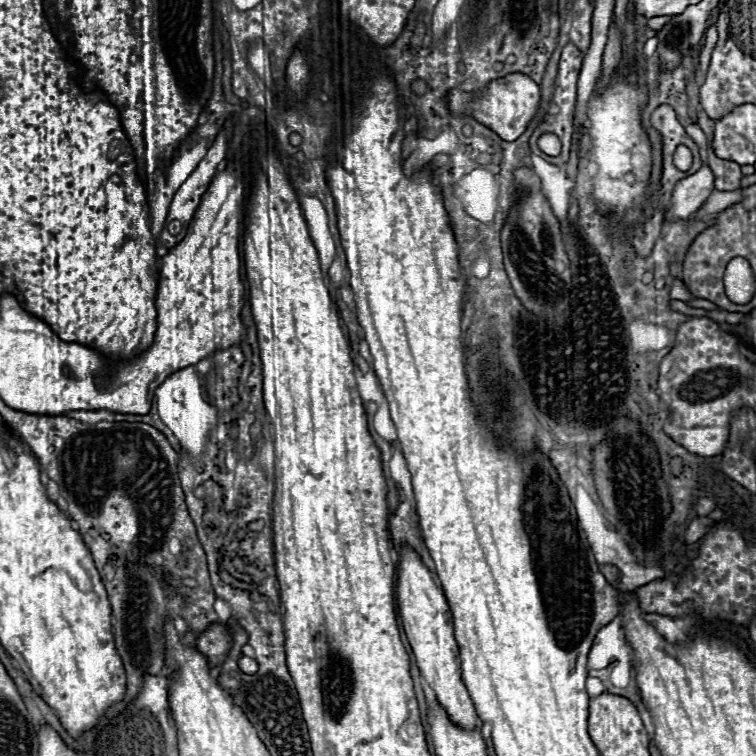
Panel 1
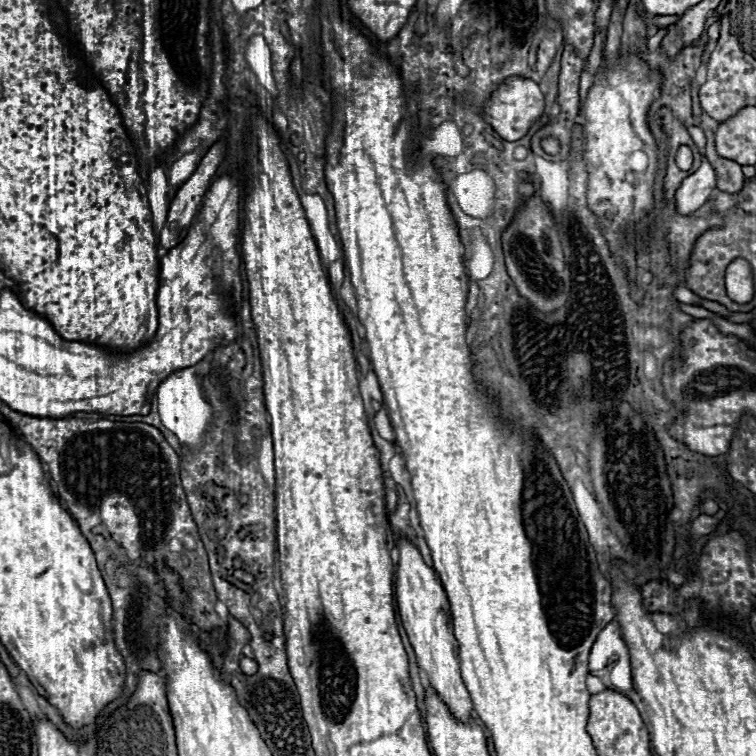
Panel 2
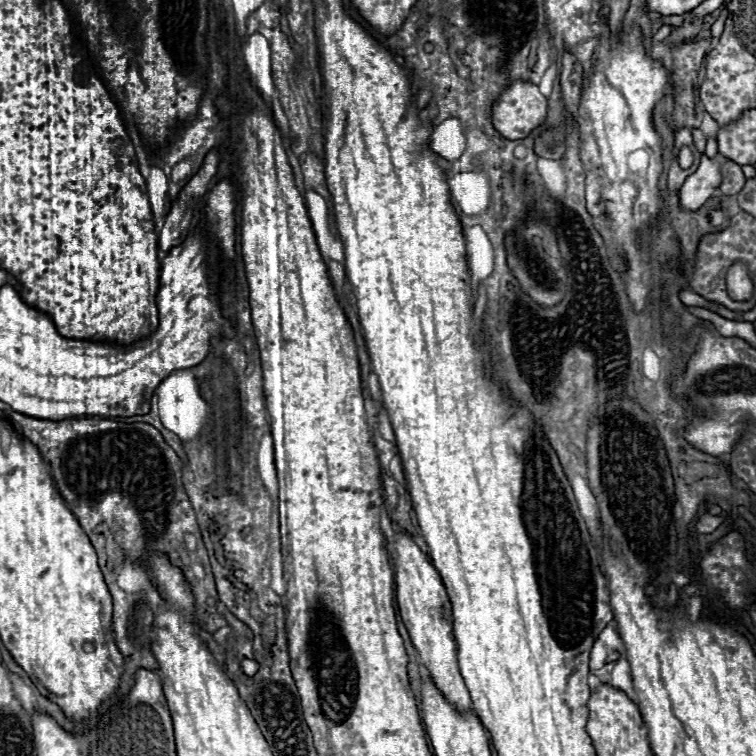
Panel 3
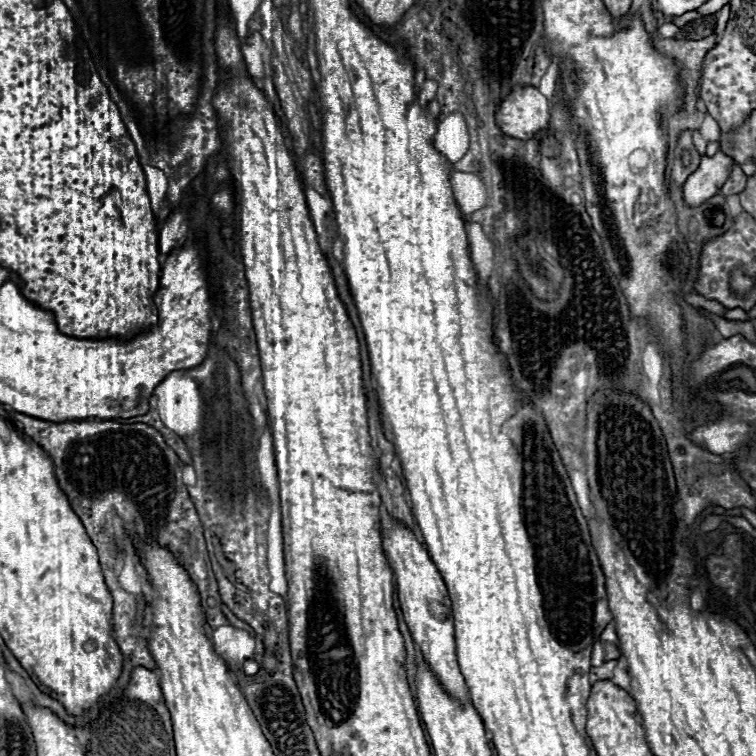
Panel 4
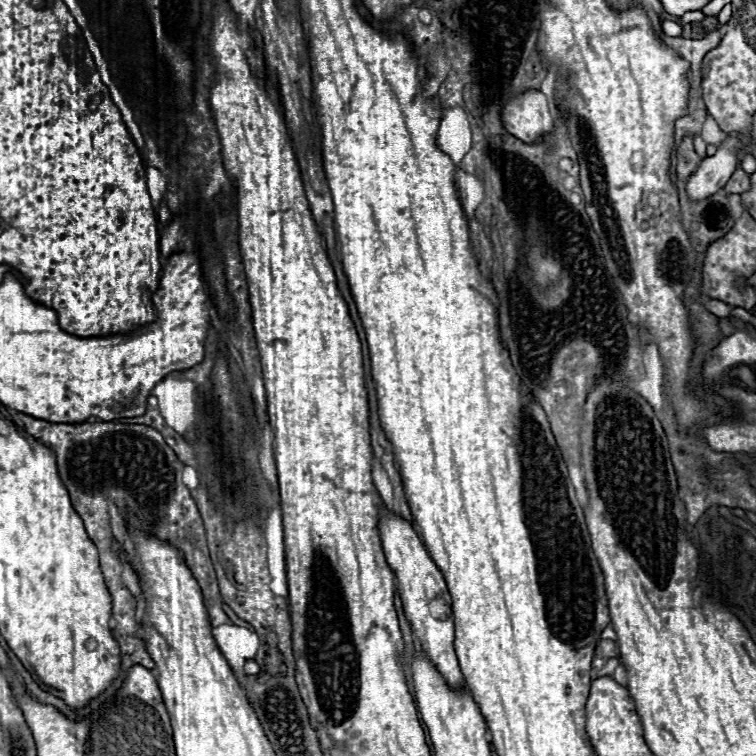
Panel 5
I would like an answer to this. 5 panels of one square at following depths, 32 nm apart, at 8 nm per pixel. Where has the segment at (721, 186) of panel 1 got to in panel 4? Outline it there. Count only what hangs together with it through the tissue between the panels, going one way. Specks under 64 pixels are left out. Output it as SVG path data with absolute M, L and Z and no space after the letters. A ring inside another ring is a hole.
M734 166L732 168L732 174L728 176L726 184L720 188L722 194L730 196L730 194L740 194L744 188L746 188L746 182L748 182L748 176L742 172L740 166Z

